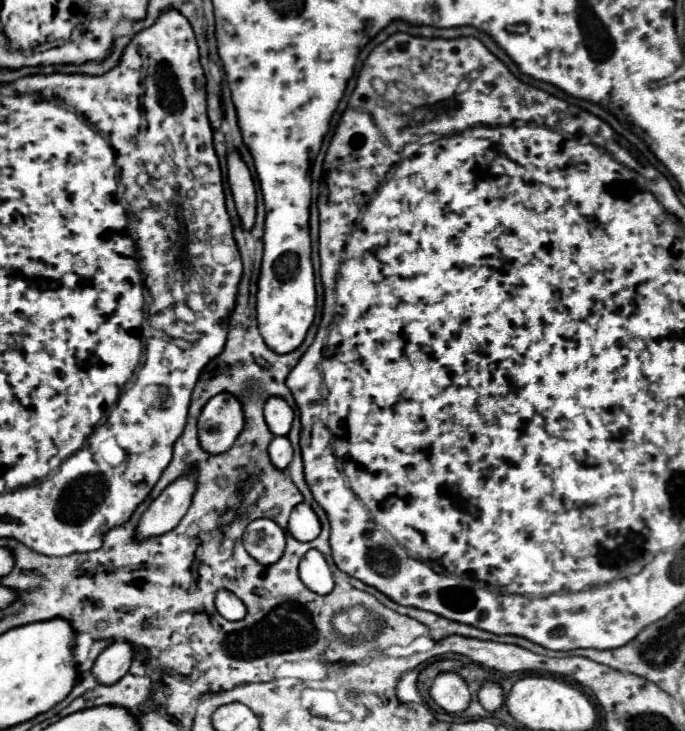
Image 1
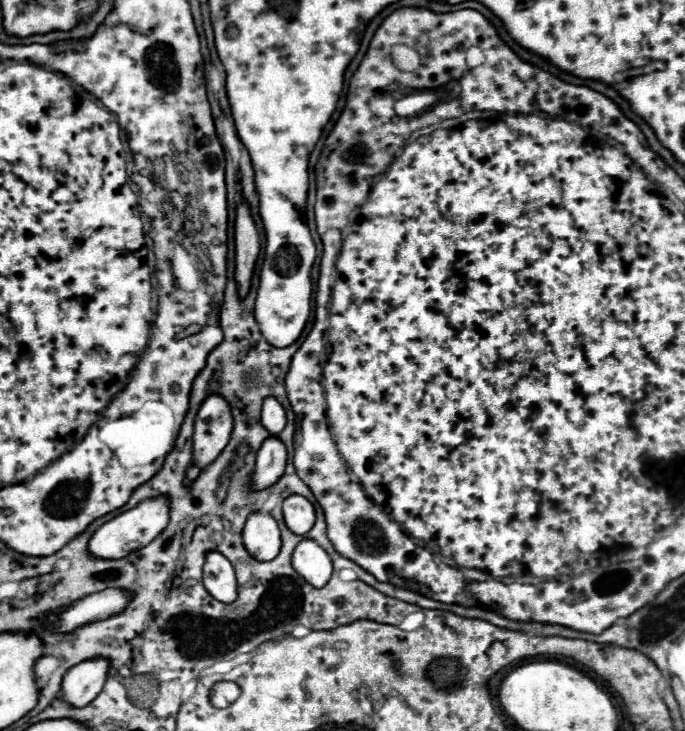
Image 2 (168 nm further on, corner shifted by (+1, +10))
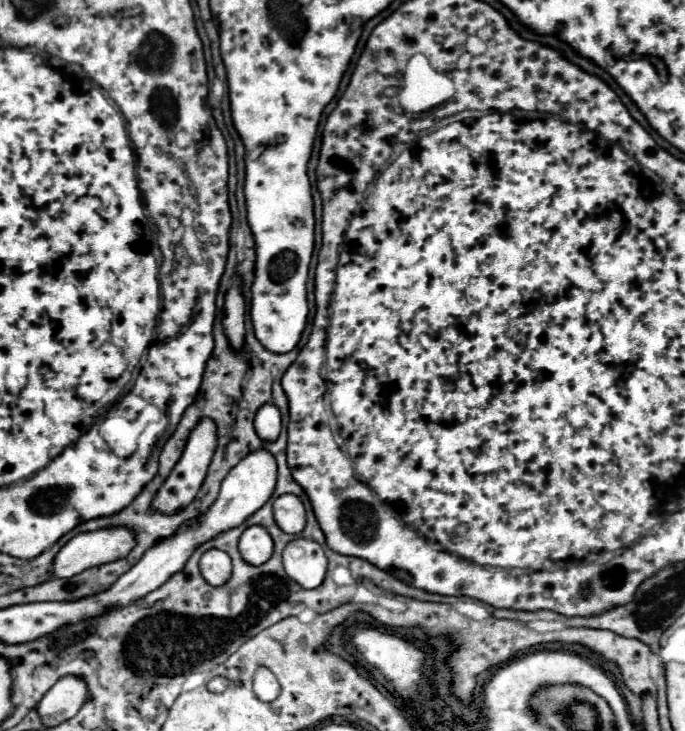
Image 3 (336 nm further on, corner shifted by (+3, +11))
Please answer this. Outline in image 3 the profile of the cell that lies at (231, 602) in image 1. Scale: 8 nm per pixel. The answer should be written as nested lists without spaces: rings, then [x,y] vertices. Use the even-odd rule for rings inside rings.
[[[216,548],[204,552],[200,558],[200,572],[210,586],[214,586],[214,588],[224,586],[232,576],[230,556],[222,550],[216,550]]]

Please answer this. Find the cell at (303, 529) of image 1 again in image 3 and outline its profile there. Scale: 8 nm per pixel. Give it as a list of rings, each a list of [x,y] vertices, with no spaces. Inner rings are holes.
[[[282,494],[274,500],[276,524],[288,534],[300,534],[306,526],[306,508],[296,494]]]

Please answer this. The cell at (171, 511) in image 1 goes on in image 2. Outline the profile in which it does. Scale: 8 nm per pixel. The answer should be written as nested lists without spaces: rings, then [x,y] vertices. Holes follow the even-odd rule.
[[[154,497],[148,501],[142,501],[134,509],[124,511],[124,513],[116,515],[114,519],[110,519],[108,523],[104,523],[102,527],[98,527],[88,541],[88,553],[90,553],[90,557],[96,557],[96,559],[126,557],[128,553],[148,545],[154,537],[158,537],[164,531],[166,525],[168,525],[168,499]]]

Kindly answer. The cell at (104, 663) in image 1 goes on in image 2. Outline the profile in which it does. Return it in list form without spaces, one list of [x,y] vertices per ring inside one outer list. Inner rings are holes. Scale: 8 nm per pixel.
[[[94,659],[74,665],[62,679],[62,701],[70,707],[84,707],[102,691],[110,661]]]

